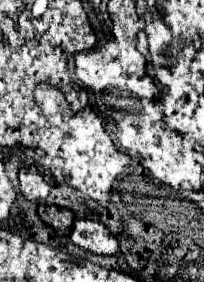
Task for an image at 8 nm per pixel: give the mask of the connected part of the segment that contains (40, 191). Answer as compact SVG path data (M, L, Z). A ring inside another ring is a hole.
M23 166L19 170L19 184L21 184L21 194L27 200L45 200L49 196L49 184L41 178L39 170L35 166Z

